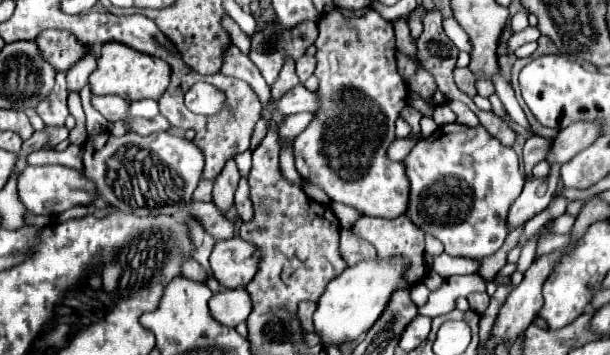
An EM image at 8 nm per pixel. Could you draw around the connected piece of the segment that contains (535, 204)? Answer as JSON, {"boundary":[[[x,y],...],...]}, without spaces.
{"boundary":[[[552,166],[552,176],[546,180],[536,180],[530,178],[524,184],[522,194],[518,196],[518,200],[512,204],[510,212],[508,212],[508,232],[520,228],[524,222],[528,222],[532,216],[536,216],[538,212],[542,212],[544,208],[548,208],[548,204],[554,198],[554,190],[556,190],[556,182],[558,182],[558,174],[560,166]]]}

